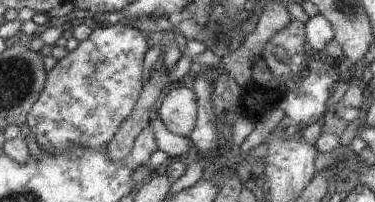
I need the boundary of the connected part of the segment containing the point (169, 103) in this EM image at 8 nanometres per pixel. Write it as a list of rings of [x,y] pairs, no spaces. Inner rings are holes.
[[[186,87],[174,88],[165,96],[159,113],[171,132],[186,137],[191,136],[199,120],[197,90]]]

